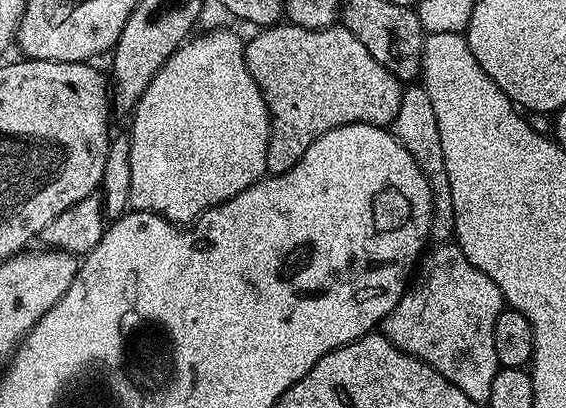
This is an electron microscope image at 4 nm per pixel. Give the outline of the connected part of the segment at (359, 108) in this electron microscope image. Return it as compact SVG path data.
M276 24L258 31L256 38L247 38L245 42L245 64L257 84L261 88L263 99L267 105L267 113L271 115L271 139L267 145L267 174L283 174L325 132L333 128L341 128L349 124L369 124L370 126L390 127L395 121L397 112L403 103L404 87L399 79L389 72L373 56L369 56L369 48L353 36L341 24L326 26L320 30L301 28L290 24Z

